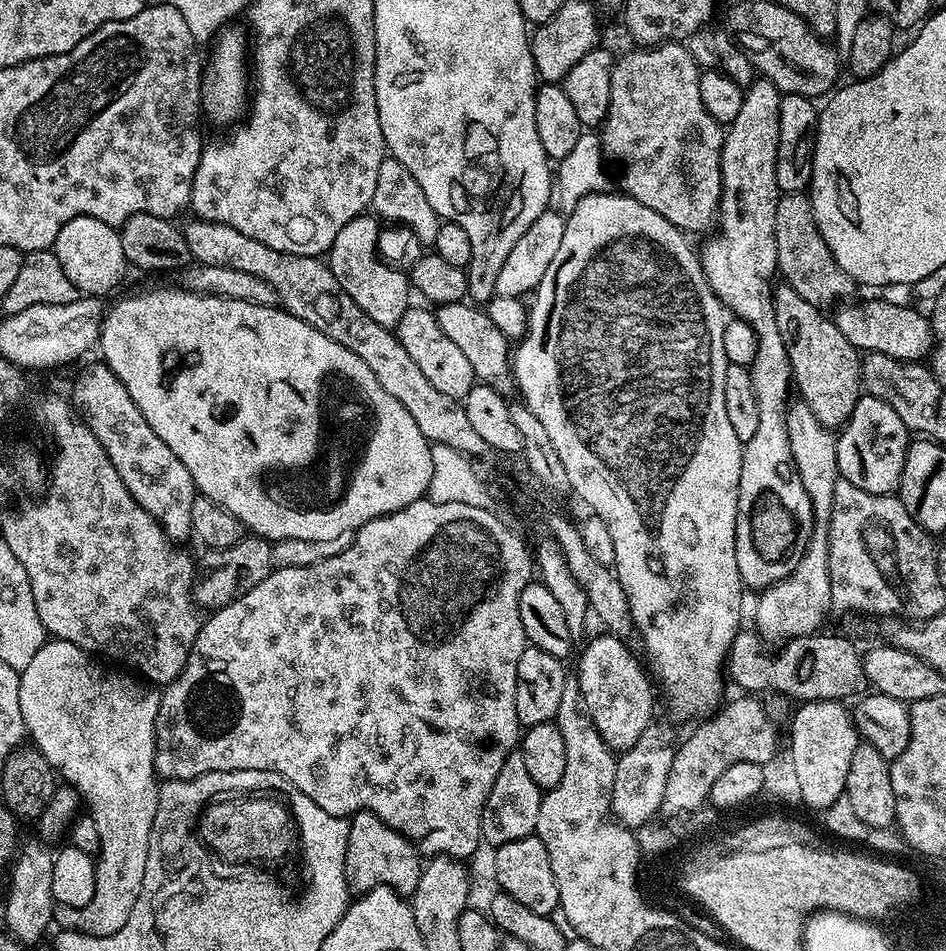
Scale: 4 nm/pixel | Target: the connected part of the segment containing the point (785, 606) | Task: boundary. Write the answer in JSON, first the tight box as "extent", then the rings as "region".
{"extent":[755,399,838,642],"region":[[[797,399],[789,403],[787,410],[786,430],[790,438],[792,465],[800,475],[802,486],[806,486],[806,494],[810,494],[814,527],[804,557],[800,559],[794,571],[759,593],[760,601],[756,604],[757,626],[755,627],[765,641],[780,640],[779,642],[790,641],[795,636],[811,636],[819,633],[823,629],[820,627],[823,626],[824,619],[832,608],[828,569],[828,520],[832,517],[834,486],[838,479],[837,433],[831,428],[822,426],[822,422],[814,418],[814,410],[810,410],[810,406],[804,400]]]}

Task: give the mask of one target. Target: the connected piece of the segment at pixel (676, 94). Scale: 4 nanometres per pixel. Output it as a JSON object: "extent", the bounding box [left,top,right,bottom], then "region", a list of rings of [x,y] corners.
{"extent":[598,42,726,234],"region":[[[669,42],[667,44],[658,44],[655,48],[646,48],[643,46],[637,47],[636,52],[628,52],[624,57],[617,59],[612,66],[612,81],[610,82],[610,106],[608,107],[608,116],[604,119],[602,127],[599,129],[598,135],[600,137],[600,144],[603,148],[604,159],[610,165],[611,171],[614,173],[616,171],[616,176],[620,179],[619,187],[622,189],[623,195],[632,196],[638,202],[642,202],[642,206],[650,206],[650,210],[654,210],[658,214],[662,214],[662,218],[666,218],[666,222],[670,222],[675,228],[683,230],[685,233],[693,234],[692,232],[704,232],[707,233],[708,227],[715,225],[717,223],[718,217],[720,215],[720,155],[722,154],[722,148],[724,146],[724,133],[726,131],[725,125],[720,124],[710,115],[707,110],[702,106],[702,94],[698,94],[698,82],[700,81],[701,69],[697,68],[694,58],[690,58],[687,47],[680,42]]]}

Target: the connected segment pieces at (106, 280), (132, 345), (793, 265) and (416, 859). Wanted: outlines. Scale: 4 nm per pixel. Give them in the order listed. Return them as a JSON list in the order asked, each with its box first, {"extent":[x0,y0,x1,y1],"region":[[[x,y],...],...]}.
[{"extent":[54,216,130,297],"region":[[[79,216],[66,222],[66,226],[58,230],[54,251],[58,262],[62,262],[62,270],[66,270],[66,278],[70,278],[84,296],[107,297],[107,292],[114,291],[123,282],[124,271],[130,268],[122,252],[119,231],[93,216]]]},{"extent":[98,286,432,546],"region":[[[182,286],[152,290],[124,298],[107,311],[104,325],[100,328],[98,352],[104,355],[101,356],[103,363],[119,378],[122,386],[130,390],[130,398],[134,398],[138,410],[142,410],[142,418],[150,422],[154,434],[158,434],[158,438],[174,450],[182,466],[190,470],[190,478],[196,484],[199,495],[208,496],[218,502],[218,506],[230,510],[230,514],[242,521],[249,533],[263,536],[269,542],[302,538],[306,542],[322,542],[328,546],[331,540],[355,533],[374,518],[389,516],[391,512],[410,506],[428,491],[432,473],[430,441],[424,437],[422,430],[418,430],[406,406],[382,390],[382,382],[370,374],[370,366],[366,366],[358,354],[346,350],[346,346],[334,342],[334,338],[326,338],[326,334],[314,330],[314,326],[294,318],[279,306],[258,306],[230,298],[206,296],[189,292]]]},{"extent":[774,192,858,306],"region":[[[785,192],[778,202],[778,210],[774,210],[774,242],[776,243],[776,266],[783,283],[788,284],[806,302],[817,306],[824,304],[835,305],[843,301],[852,291],[858,288],[856,281],[852,280],[838,266],[830,246],[822,238],[818,226],[814,222],[812,201],[804,192]]]},{"extent":[345,812,422,898],"region":[[[354,812],[348,820],[345,880],[349,893],[368,892],[374,886],[390,886],[402,897],[411,898],[418,886],[422,857],[417,845],[398,830],[386,826],[373,812]]]}]

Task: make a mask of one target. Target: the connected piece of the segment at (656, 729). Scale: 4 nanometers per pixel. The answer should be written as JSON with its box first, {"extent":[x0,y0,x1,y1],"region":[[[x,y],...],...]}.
{"extent":[611,722,678,830],"region":[[[653,722],[634,742],[632,748],[619,753],[614,774],[614,794],[612,795],[611,815],[626,828],[633,830],[649,823],[664,807],[666,778],[670,778],[670,766],[678,747],[672,741],[672,732],[664,724]]]}

